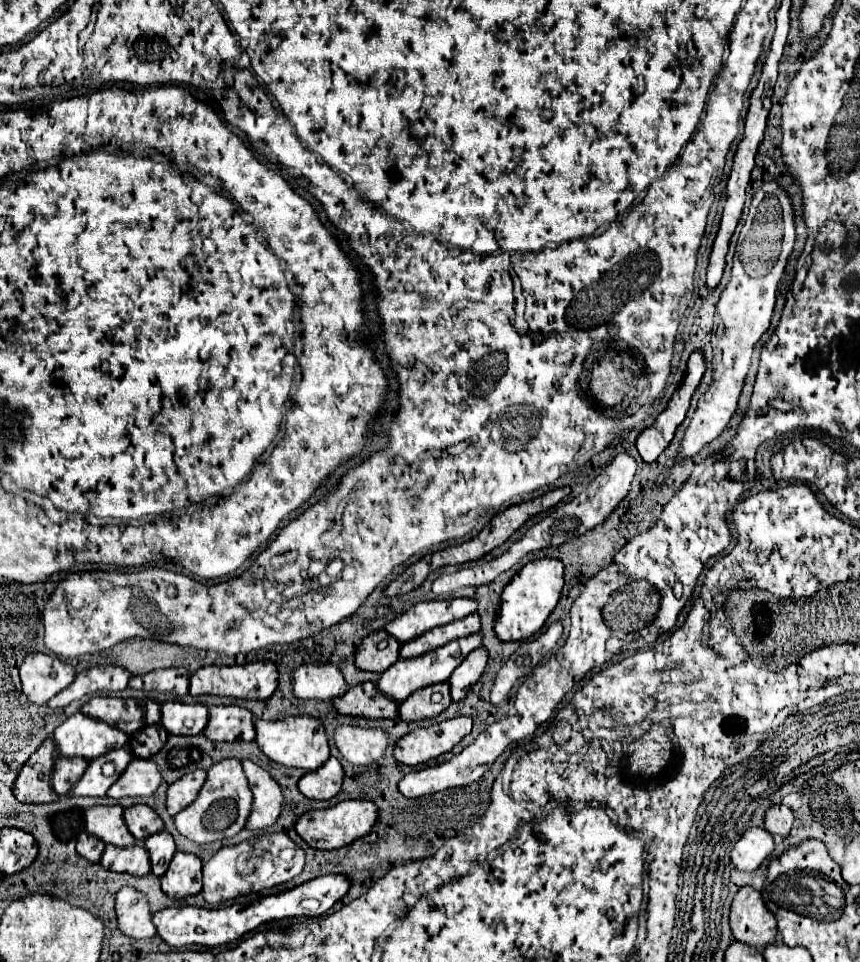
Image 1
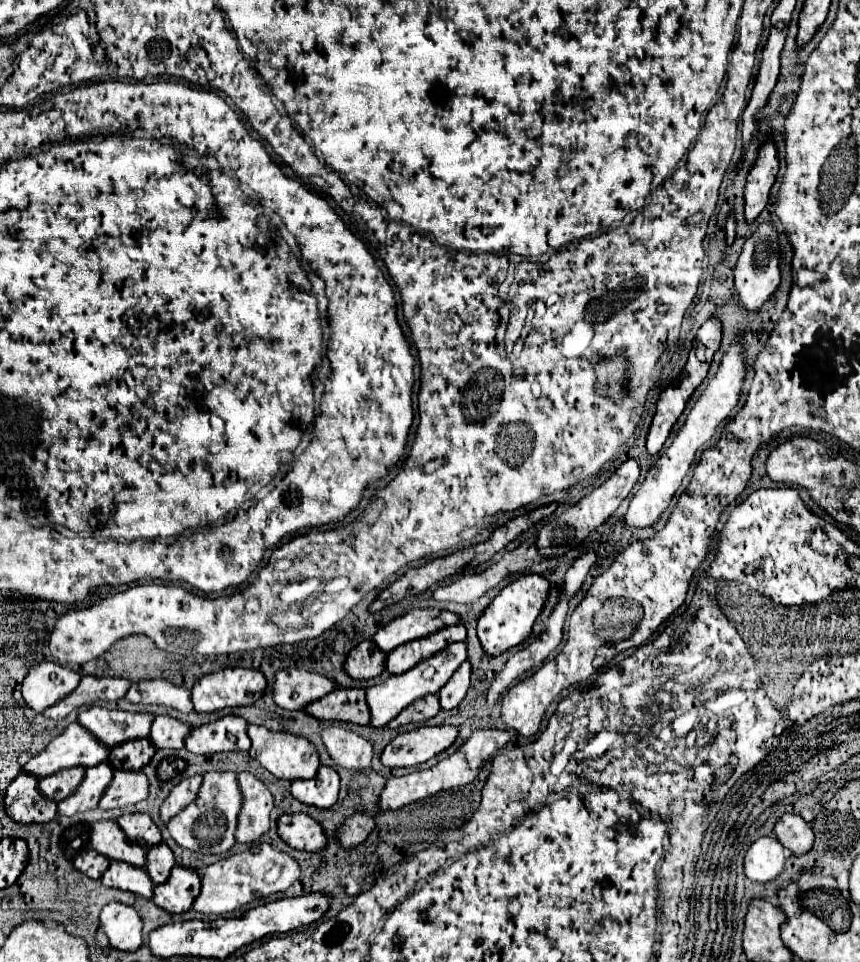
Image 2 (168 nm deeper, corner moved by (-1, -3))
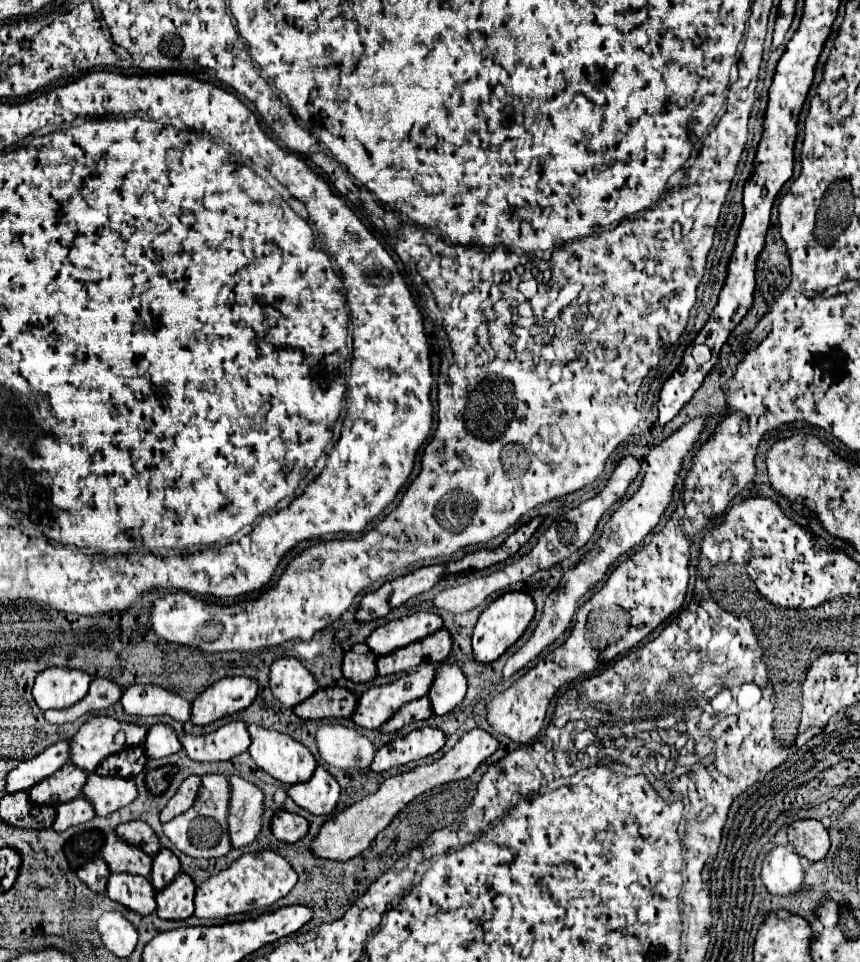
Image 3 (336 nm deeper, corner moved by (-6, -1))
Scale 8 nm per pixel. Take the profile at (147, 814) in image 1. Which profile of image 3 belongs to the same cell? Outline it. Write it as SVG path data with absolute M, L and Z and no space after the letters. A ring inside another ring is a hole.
M142 820L120 824L116 828L116 834L138 848L144 848L144 852L148 852L150 856L154 856L160 850L160 840L158 840L156 832Z

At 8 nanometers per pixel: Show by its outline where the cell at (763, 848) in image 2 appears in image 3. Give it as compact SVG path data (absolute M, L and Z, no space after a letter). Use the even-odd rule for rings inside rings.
M774 846L762 862L762 882L770 894L788 896L802 886L804 870L800 856L790 846Z

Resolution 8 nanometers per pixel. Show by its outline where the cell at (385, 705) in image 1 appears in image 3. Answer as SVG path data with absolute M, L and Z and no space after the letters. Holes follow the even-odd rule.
M320 688L308 700L298 704L294 712L306 720L352 718L356 708L358 696L348 688Z

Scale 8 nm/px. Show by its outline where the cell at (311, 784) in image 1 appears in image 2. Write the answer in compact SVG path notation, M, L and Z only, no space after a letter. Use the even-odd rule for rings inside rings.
M321 766L315 778L293 780L289 790L299 802L325 810L325 808L331 808L337 802L339 774L329 766Z

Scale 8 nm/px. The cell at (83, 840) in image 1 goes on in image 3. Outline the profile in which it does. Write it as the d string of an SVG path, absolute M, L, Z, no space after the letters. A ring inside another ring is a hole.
M96 858L92 862L88 862L84 868L78 870L80 880L94 892L104 892L106 890L106 882L110 876L108 864L104 864L102 858Z

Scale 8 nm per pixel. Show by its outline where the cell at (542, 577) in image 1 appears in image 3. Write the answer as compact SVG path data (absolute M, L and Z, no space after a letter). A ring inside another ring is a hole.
M514 590L514 592L506 592L502 596L498 596L478 618L476 628L474 628L474 636L472 636L472 648L474 648L474 656L478 662L482 664L490 664L496 658L500 658L528 628L528 624L534 618L534 600L528 592L524 590Z

